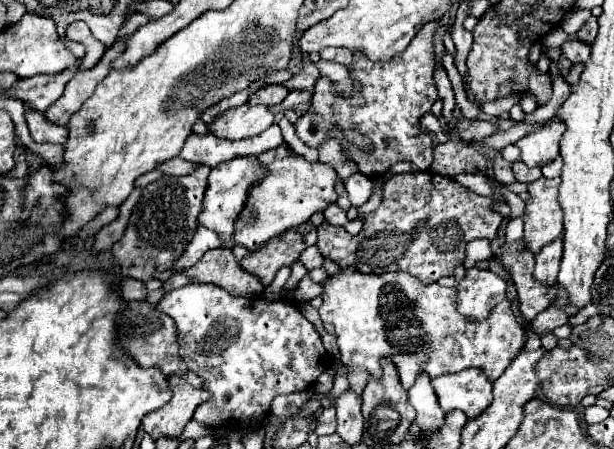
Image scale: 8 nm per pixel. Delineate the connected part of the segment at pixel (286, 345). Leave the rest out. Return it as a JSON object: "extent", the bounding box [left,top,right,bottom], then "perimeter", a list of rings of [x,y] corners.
{"extent":[158,283,328,427],"perimeter":[[[196,283],[168,291],[158,307],[176,321],[180,355],[186,361],[188,369],[204,379],[204,387],[212,393],[212,399],[202,403],[194,413],[194,419],[206,427],[218,427],[230,421],[260,421],[268,415],[270,401],[276,395],[306,391],[328,369],[328,355],[314,325],[304,319],[304,315],[292,303],[286,303],[284,299],[266,301],[264,297],[254,297],[252,303],[250,299],[230,295],[222,287]]]}

